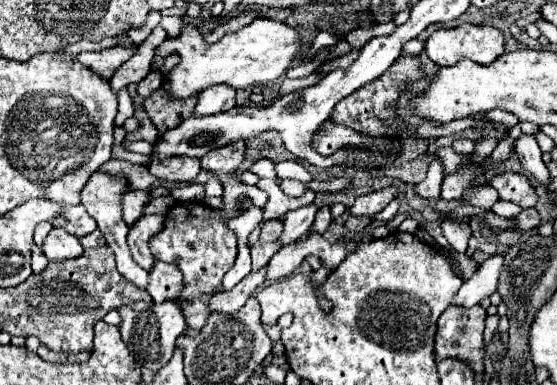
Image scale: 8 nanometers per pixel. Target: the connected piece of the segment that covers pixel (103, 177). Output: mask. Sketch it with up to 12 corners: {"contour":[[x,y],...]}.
{"contour":[[95,172],[81,204],[113,250],[117,270],[135,286],[147,272],[131,258],[121,220],[127,180]]}

